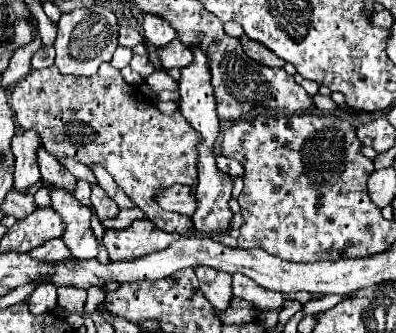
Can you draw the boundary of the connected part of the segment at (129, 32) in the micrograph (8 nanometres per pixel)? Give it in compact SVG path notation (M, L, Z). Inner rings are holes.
M121 28L119 30L119 46L127 46L127 48L133 48L137 46L139 42L143 42L143 36L133 30L133 28Z

